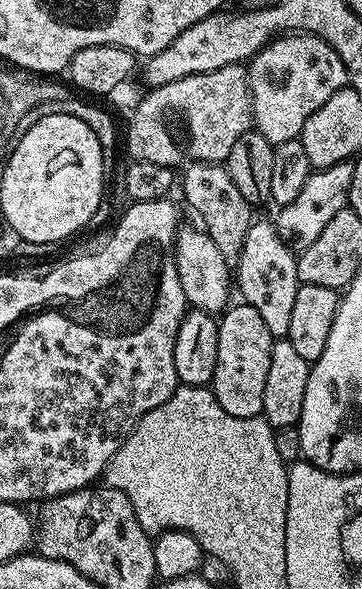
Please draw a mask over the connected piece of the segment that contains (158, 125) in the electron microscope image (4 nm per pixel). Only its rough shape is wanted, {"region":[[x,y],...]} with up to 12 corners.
{"region":[[242,64],[150,88],[133,159],[224,162],[251,131]]}

